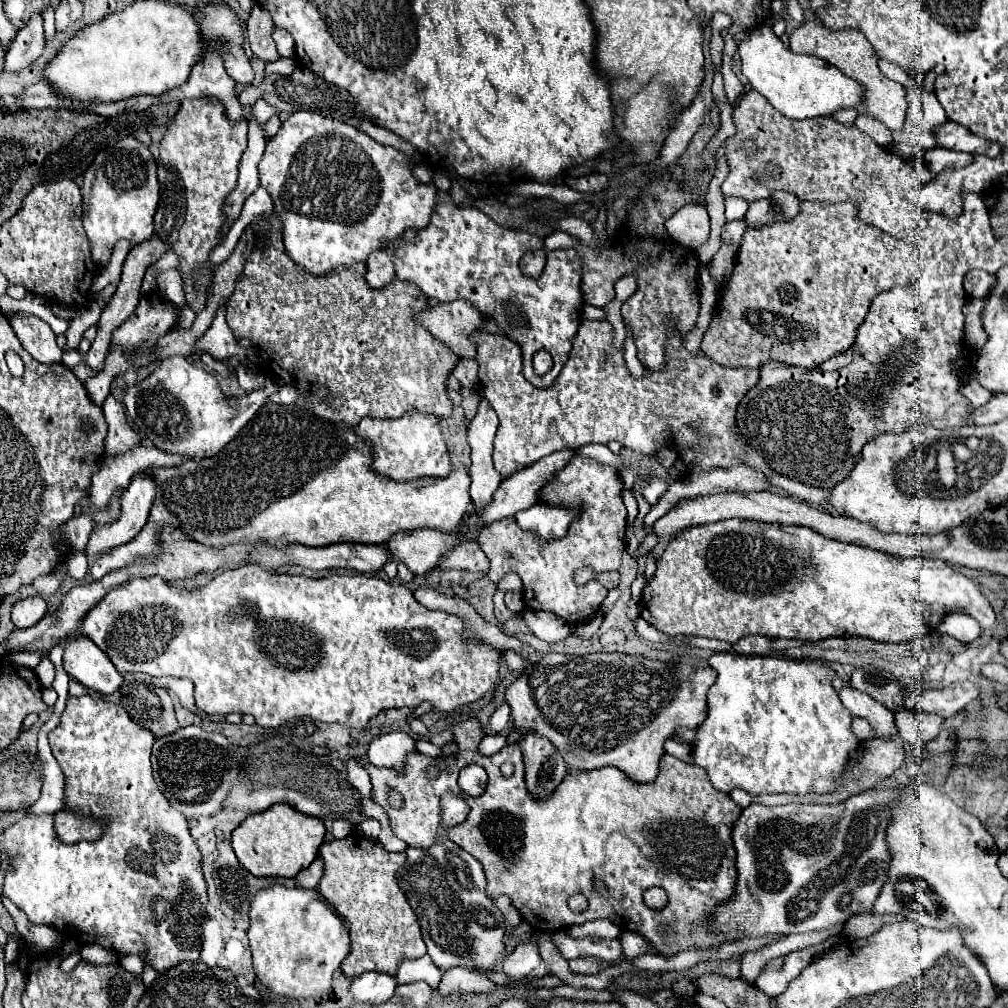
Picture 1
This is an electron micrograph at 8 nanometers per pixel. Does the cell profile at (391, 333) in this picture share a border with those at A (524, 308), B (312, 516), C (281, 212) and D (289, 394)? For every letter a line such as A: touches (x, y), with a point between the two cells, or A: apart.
A: touches (413, 284)
B: touches (323, 417)
C: touches (299, 265)
D: touches (296, 389)

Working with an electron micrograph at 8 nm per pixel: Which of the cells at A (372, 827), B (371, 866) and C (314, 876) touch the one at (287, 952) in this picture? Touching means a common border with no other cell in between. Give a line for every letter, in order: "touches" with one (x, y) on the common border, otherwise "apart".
A: apart
B: touches (340, 917)
C: touches (306, 888)

